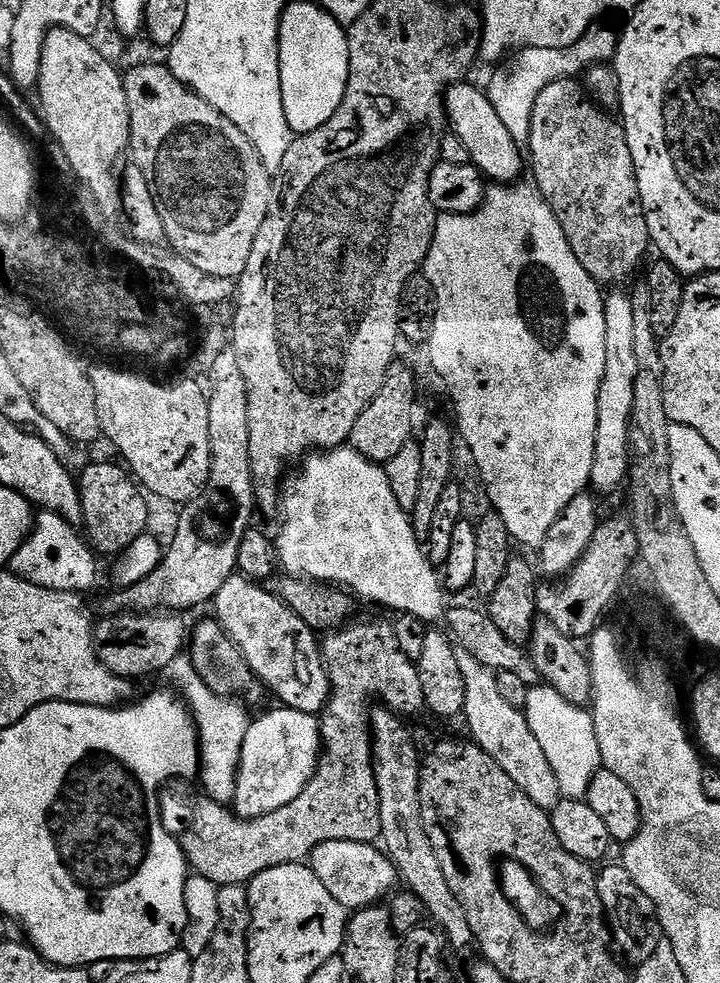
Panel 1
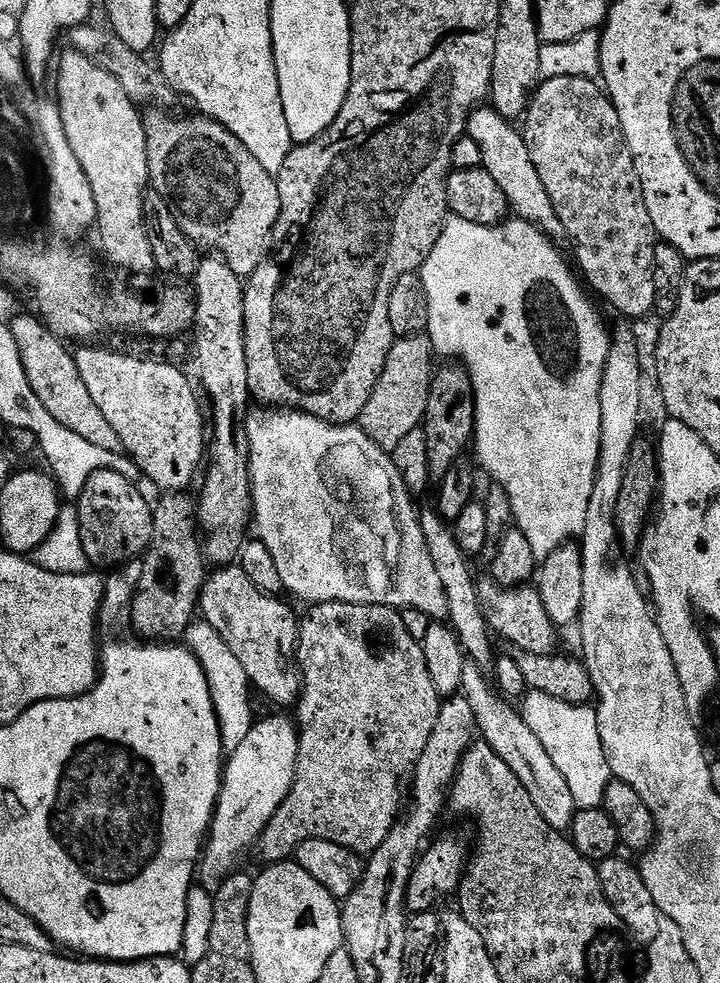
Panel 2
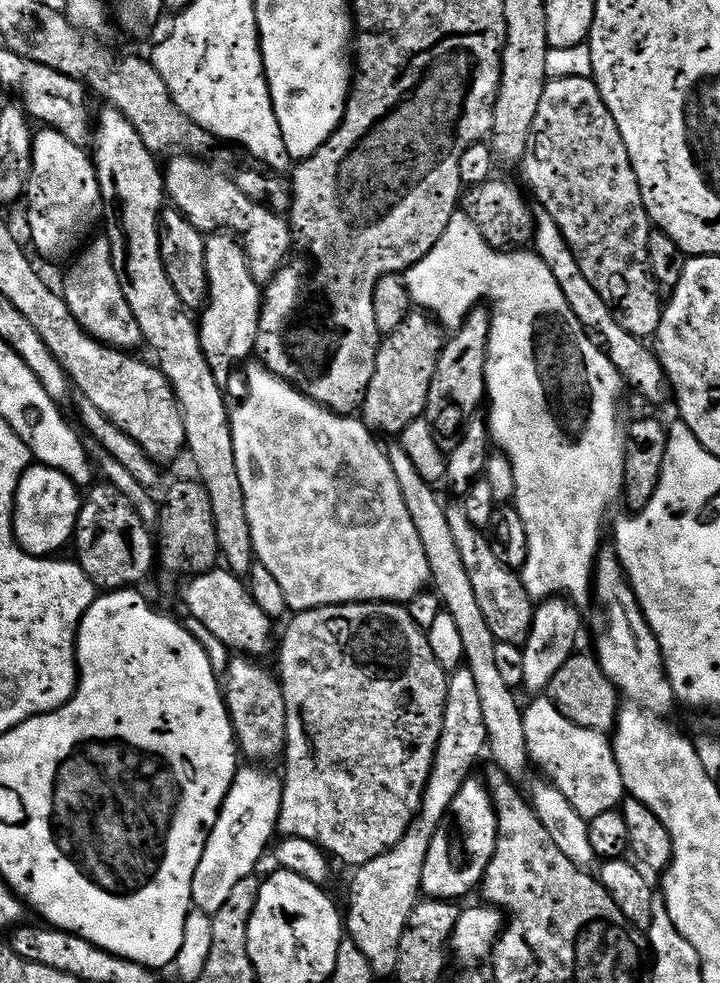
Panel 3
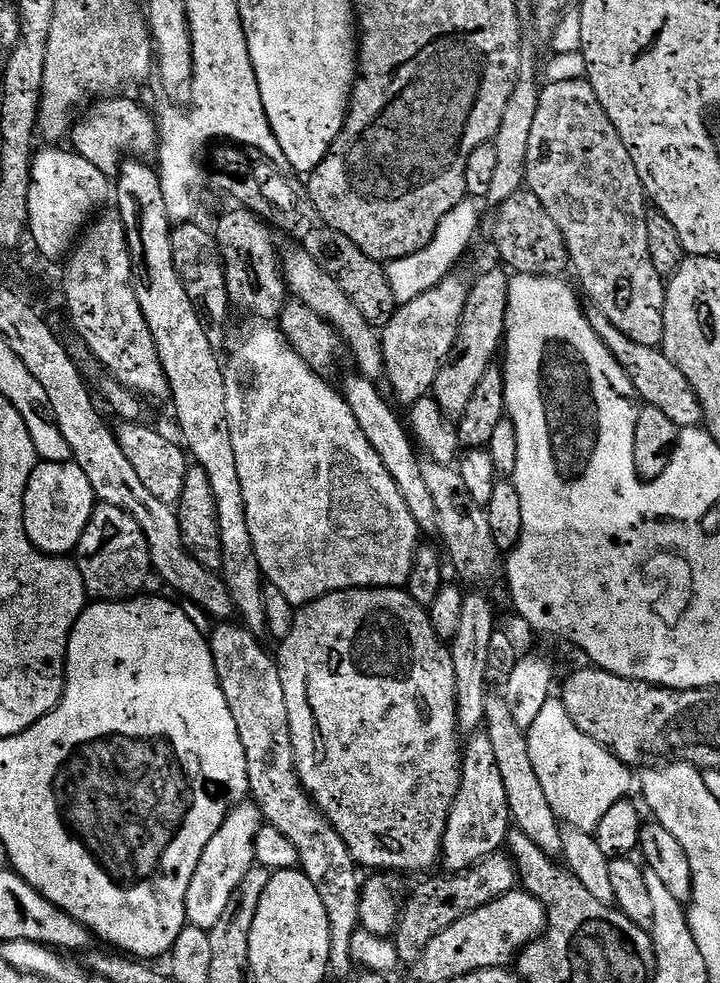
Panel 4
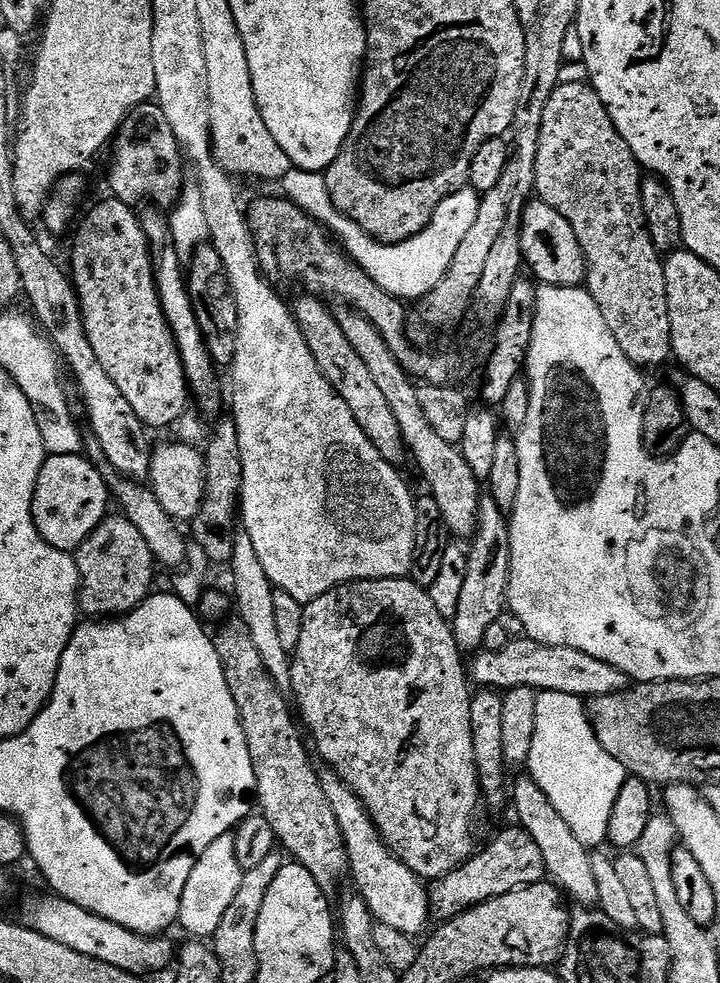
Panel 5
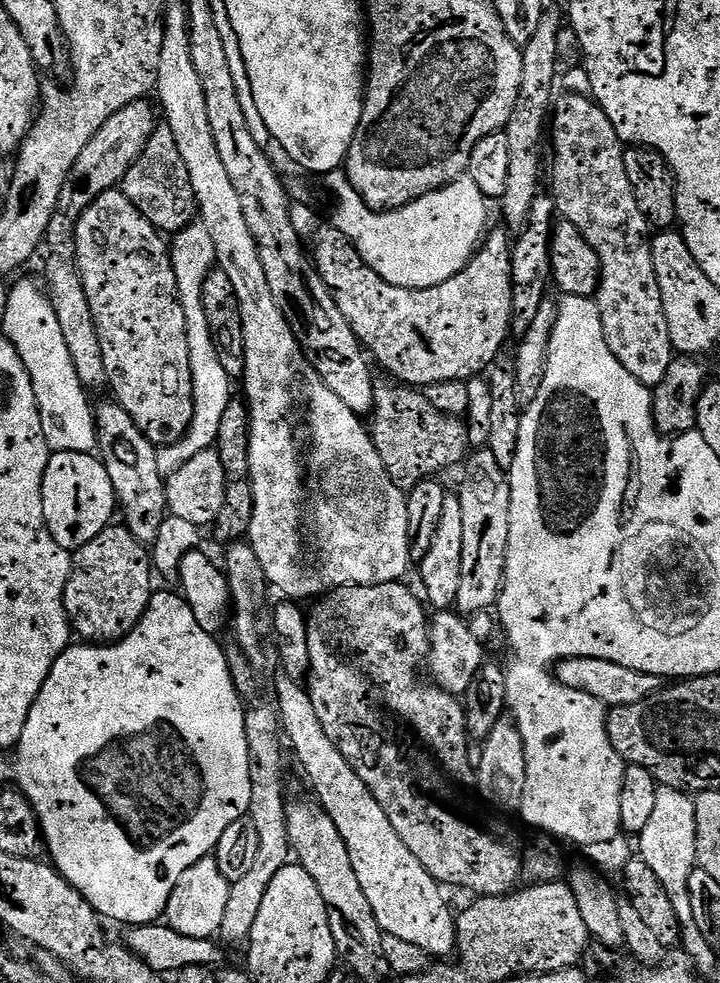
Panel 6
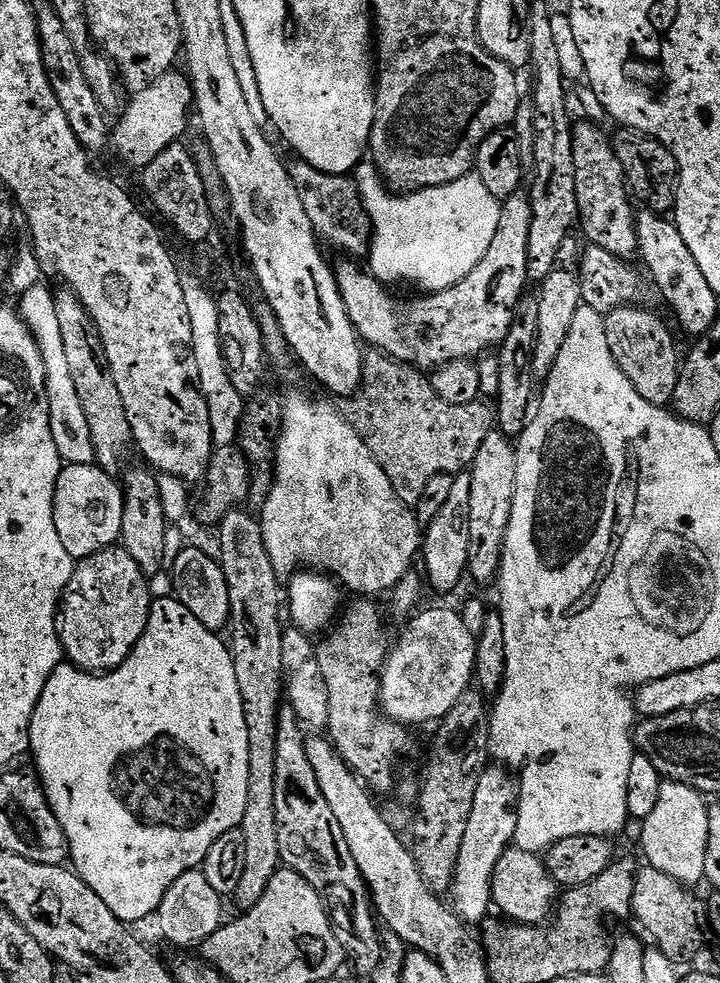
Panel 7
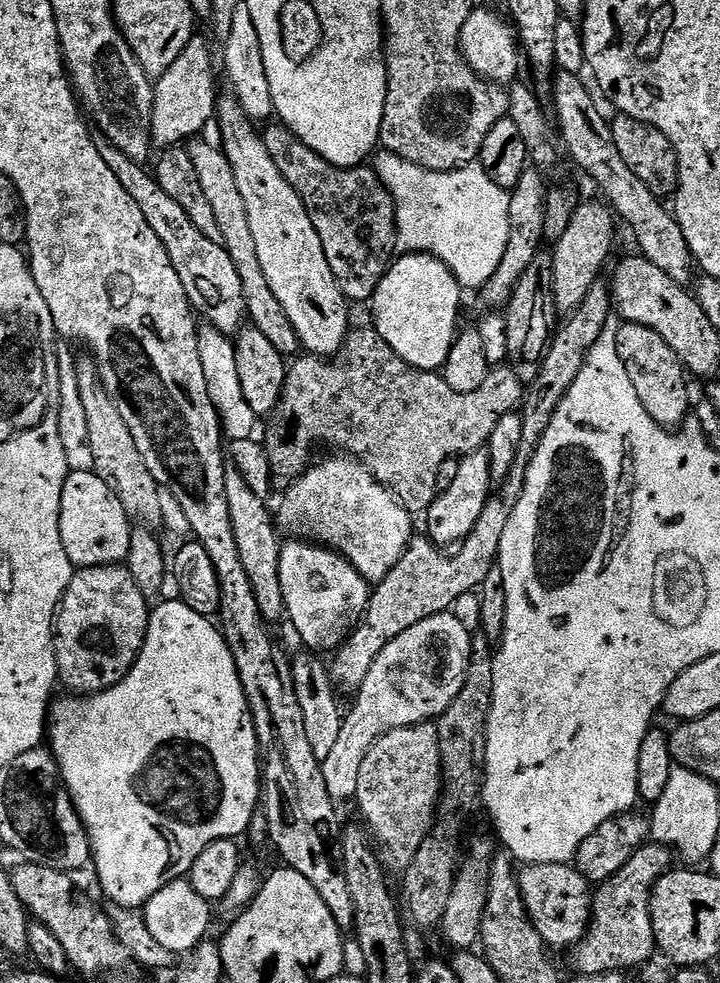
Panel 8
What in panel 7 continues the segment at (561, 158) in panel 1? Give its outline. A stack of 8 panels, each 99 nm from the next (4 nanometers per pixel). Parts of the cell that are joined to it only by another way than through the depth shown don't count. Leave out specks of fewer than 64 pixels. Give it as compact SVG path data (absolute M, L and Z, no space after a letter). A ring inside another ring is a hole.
M583 122L584 124L577 123L572 129L572 150L574 154L574 182L576 183L576 198L578 204L578 210L580 211L578 217L579 227L584 227L584 232L588 235L586 238L588 244L597 244L602 246L602 250L610 250L610 254L615 256L623 256L625 258L632 258L637 255L638 252L638 234L636 233L636 212L632 204L634 205L633 197L630 195L629 189L626 187L626 181L623 172L623 166L618 162L618 158L615 156L615 150L612 148L612 141L609 133L604 133L600 126L597 126L592 122ZM625 306L616 308L604 316L606 342L610 342L610 354L618 362L622 374L630 378L634 390L646 398L646 402L661 406L671 405L674 386L680 377L681 353L676 353L676 340L660 316L648 308Z

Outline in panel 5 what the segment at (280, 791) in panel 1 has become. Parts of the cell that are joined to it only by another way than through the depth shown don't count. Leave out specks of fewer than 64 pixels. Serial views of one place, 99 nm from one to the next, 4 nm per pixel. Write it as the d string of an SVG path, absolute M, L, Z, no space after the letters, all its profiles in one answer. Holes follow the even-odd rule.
M229 834L218 838L208 847L206 854L198 858L194 870L190 870L190 878L186 881L186 890L182 890L180 903L179 927L184 927L192 938L211 938L216 935L218 922L226 915L230 901L242 886L245 869L240 868L238 858L234 854L235 835Z

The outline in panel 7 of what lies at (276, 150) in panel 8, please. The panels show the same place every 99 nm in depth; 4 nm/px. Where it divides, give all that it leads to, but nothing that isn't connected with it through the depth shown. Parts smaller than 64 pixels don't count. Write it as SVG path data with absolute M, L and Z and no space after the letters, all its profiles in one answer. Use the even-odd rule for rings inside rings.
M299 158L293 161L288 164L288 173L294 182L294 190L298 190L298 198L302 198L302 207L306 210L306 218L310 218L313 232L325 245L328 243L344 252L340 254L352 258L367 257L372 243L372 224L368 221L355 179L323 172Z

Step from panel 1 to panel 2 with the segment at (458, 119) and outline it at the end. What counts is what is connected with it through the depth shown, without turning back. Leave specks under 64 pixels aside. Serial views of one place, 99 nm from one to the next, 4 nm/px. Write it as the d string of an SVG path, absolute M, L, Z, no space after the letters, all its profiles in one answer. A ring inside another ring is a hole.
M481 106L469 118L466 135L478 142L482 150L482 166L490 178L498 182L498 190L502 190L509 209L519 219L539 228L545 236L563 237L564 227L562 222L558 222L558 214L554 214L554 202L550 202L550 194L546 194L546 186L542 186L542 178L538 178L534 162L530 162L530 150L524 141L523 131L504 116L498 115L495 108Z

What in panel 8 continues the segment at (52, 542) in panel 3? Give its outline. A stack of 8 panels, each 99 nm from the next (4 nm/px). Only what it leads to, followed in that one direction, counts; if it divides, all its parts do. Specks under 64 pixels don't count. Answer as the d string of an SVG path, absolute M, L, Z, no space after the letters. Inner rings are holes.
M69 471L66 482L62 486L62 502L60 503L60 541L66 550L66 558L77 569L93 568L103 564L120 564L127 558L129 538L134 530L133 521L129 520L122 502L114 494L114 490L95 472Z

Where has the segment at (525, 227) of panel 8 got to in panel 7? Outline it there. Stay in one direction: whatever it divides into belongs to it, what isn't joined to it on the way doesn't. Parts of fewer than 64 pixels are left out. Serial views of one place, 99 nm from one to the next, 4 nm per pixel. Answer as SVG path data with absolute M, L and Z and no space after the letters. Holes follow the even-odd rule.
M517 194L512 196L509 200L503 201L500 205L500 217L498 218L498 234L494 234L494 238L487 241L486 248L488 248L488 253L477 262L476 265L469 267L464 273L462 282L458 282L454 286L450 286L446 290L441 292L434 292L431 294L420 294L417 300L408 300L404 304L404 308L387 292L385 285L381 281L377 280L375 276L372 275L371 271L359 268L359 263L353 262L351 259L344 258L344 260L339 265L335 265L334 271L336 273L336 285L338 290L342 294L344 299L344 305L346 306L346 314L350 318L350 322L356 328L356 335L360 337L361 341L365 345L371 346L377 352L384 352L388 356L392 356L396 360L400 360L403 364L411 364L421 370L433 370L440 365L448 362L454 362L455 360L467 360L469 358L476 358L479 356L480 352L486 351L488 349L495 349L497 346L504 343L506 334L510 330L512 325L512 320L516 316L516 307L520 305L522 297L525 295L526 289L524 287L530 284L528 279L528 255L526 254L526 246L530 242L530 218L532 217L532 202L527 195Z

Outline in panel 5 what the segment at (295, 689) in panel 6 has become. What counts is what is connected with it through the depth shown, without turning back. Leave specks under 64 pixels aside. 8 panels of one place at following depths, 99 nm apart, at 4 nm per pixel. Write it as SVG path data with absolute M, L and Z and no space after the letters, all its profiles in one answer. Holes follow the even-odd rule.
M237 531L230 571L232 571L232 590L230 589L230 592L234 597L235 615L242 622L246 622L258 654L266 665L266 670L270 670L270 678L274 678L274 682L280 687L281 692L291 693L292 656L283 648L281 640L278 639L276 615L274 614L276 589L272 587L270 578L266 578L266 569L262 567L262 562L254 550L254 542L250 542L250 534L246 531ZM331 770L321 771L320 781L322 790L326 790L330 806L334 806L334 818L338 818L338 826L342 830L342 838L348 851L351 883L356 883L355 891L372 911L373 920L394 930L402 930L402 934L407 936L423 937L429 931L428 920L430 921L425 881L416 876L410 866L403 864L388 849L366 806L352 793L350 786L346 786L346 782L338 773Z

